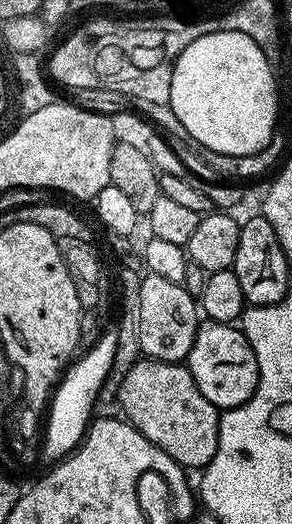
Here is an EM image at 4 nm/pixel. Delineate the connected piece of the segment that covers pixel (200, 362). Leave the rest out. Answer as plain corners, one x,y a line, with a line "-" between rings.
206,321
199,326
196,341
192,341
188,366
196,385
200,385
200,393
204,393
204,397
219,409
244,405
258,384
256,353
252,353
246,334
229,323

